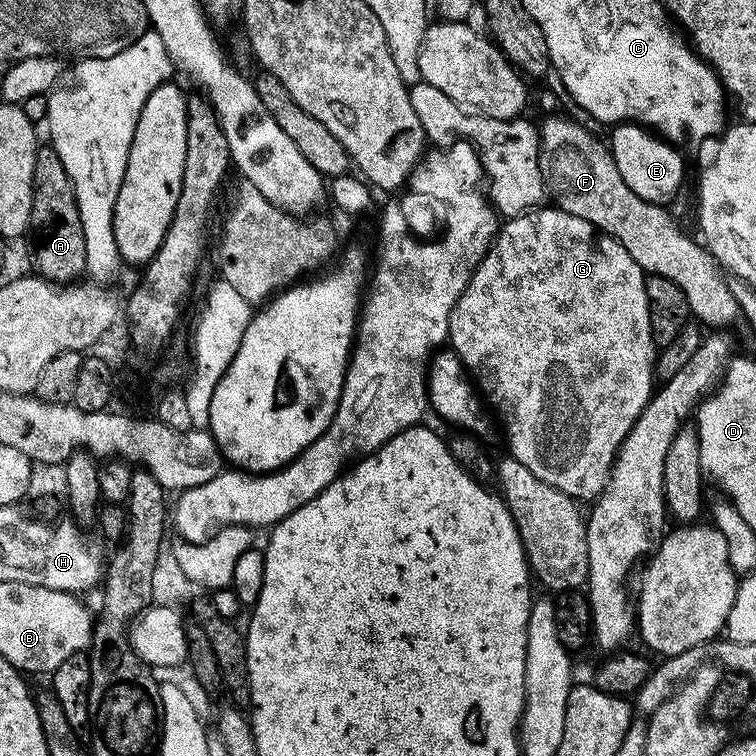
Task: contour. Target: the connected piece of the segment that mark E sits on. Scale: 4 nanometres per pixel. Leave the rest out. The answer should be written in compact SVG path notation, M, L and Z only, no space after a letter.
M625 122L611 129L610 151L622 174L622 182L646 202L665 206L680 192L684 184L684 160L680 157L681 149L677 145L653 134L642 124Z

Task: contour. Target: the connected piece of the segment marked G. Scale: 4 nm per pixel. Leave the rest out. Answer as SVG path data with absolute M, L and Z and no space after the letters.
M537 206L518 216L513 216L508 224L499 229L495 240L488 248L488 253L480 260L474 270L466 290L458 298L454 310L450 314L448 340L451 351L465 368L468 369L483 399L492 403L492 408L504 419L504 432L508 435L510 455L530 474L542 478L542 482L550 482L558 490L572 497L577 502L595 501L608 483L608 475L612 473L612 461L620 444L630 434L634 422L642 414L648 401L654 395L654 377L656 376L656 358L658 349L650 330L650 306L646 298L644 285L646 273L640 269L638 262L626 254L626 250L617 240L598 232L586 218L574 218L574 214L566 214L555 206Z

